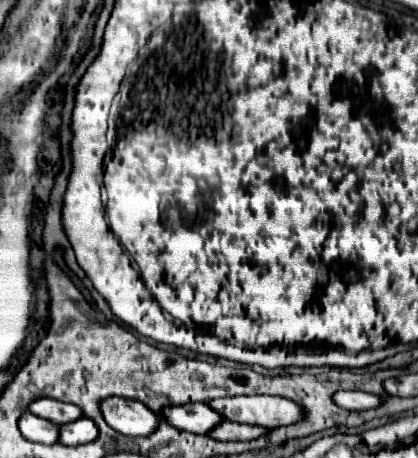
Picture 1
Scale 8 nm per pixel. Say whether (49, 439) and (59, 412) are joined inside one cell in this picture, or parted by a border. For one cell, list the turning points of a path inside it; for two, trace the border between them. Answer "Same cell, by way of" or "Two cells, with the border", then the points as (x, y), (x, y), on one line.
Two cells, with the border (27, 412), (31, 412), (33, 413), (33, 415), (36, 415), (37, 417), (43, 418), (47, 421), (52, 421), (53, 423), (56, 423), (60, 426)

